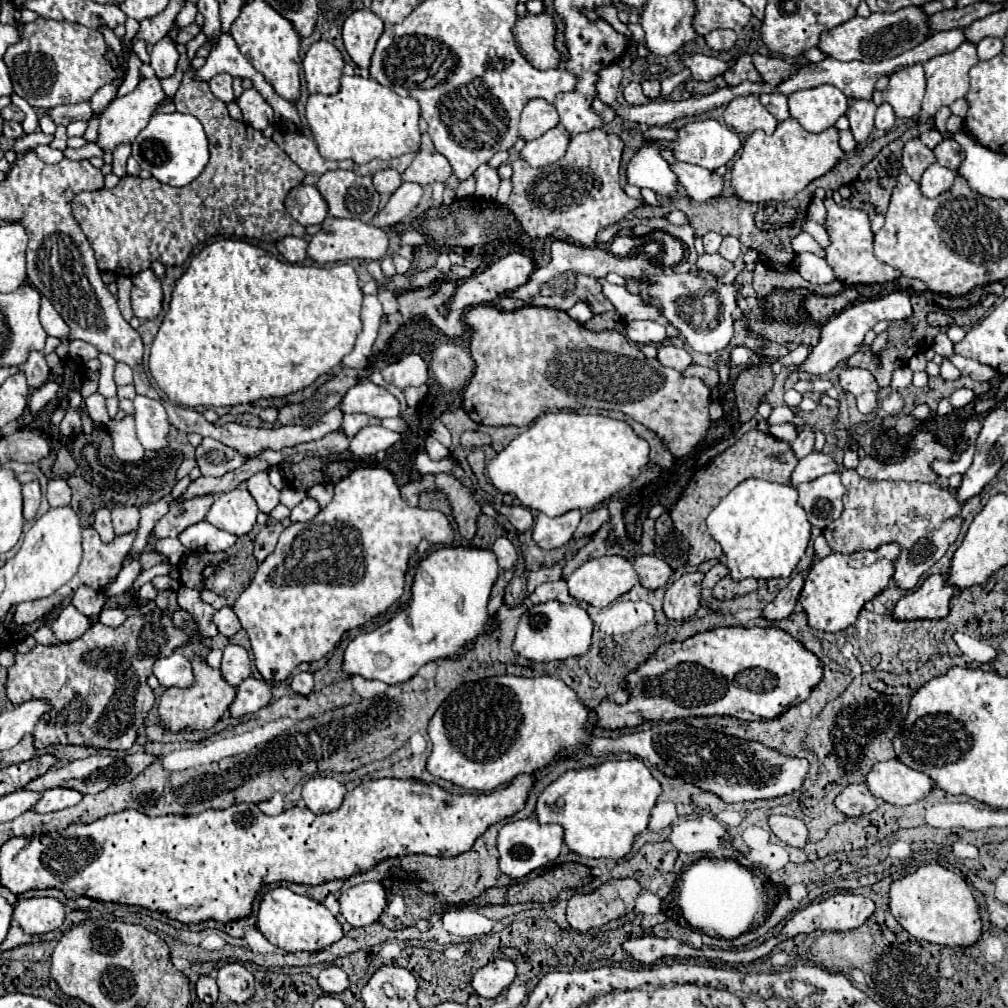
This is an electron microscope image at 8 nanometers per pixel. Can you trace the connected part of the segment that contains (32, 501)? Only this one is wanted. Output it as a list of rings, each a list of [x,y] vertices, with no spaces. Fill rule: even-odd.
[[[28,482],[22,486],[22,496],[24,496],[24,520],[32,520],[40,508],[40,482]]]

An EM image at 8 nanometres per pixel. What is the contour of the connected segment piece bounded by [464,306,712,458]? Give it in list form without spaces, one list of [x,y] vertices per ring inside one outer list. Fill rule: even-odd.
[[[474,306],[470,308],[470,312],[464,316],[464,322],[470,326],[472,330],[472,338],[470,338],[470,352],[472,352],[472,358],[476,362],[476,370],[474,370],[474,376],[470,378],[468,386],[466,386],[466,392],[464,392],[464,410],[468,412],[468,416],[474,420],[474,422],[480,422],[480,424],[486,424],[486,426],[530,426],[540,414],[544,414],[546,410],[580,410],[580,408],[608,408],[608,410],[618,410],[618,412],[624,412],[626,416],[634,418],[636,422],[644,424],[646,428],[650,428],[662,442],[666,442],[670,454],[674,458],[682,458],[686,456],[708,432],[710,428],[710,414],[708,414],[708,408],[710,408],[710,388],[700,380],[700,378],[686,378],[682,376],[680,372],[676,372],[674,368],[666,368],[662,366],[656,358],[646,358],[642,354],[642,350],[628,342],[626,336],[618,334],[618,332],[590,332],[586,330],[582,324],[574,322],[566,312],[560,312],[560,310],[548,310],[548,308],[520,308],[516,312],[502,312],[494,306]]]

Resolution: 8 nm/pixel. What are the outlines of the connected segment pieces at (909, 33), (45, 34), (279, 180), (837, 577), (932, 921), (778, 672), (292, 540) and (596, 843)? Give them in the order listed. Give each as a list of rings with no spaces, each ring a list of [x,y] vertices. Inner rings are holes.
[[[908,6],[898,12],[876,12],[868,18],[854,16],[852,20],[828,30],[820,38],[820,50],[824,50],[828,56],[850,62],[850,60],[862,60],[862,62],[880,62],[886,58],[894,58],[906,50],[916,48],[922,44],[932,30],[928,28],[928,14],[920,6]]]
[[[38,18],[32,24],[20,24],[20,34],[20,42],[6,50],[4,62],[10,70],[14,92],[34,108],[50,110],[60,104],[86,102],[116,76],[116,70],[104,60],[106,42],[96,28]]]
[[[188,66],[188,70],[184,72],[180,88],[174,96],[174,104],[176,110],[184,110],[196,116],[204,126],[210,142],[210,162],[204,172],[184,188],[160,184],[156,178],[142,180],[124,176],[114,188],[78,192],[72,200],[72,212],[96,254],[98,268],[104,272],[114,272],[116,276],[134,276],[150,268],[152,260],[160,260],[164,266],[182,264],[194,250],[194,246],[198,246],[200,242],[208,242],[210,238],[278,242],[286,236],[304,236],[306,228],[302,224],[296,224],[296,220],[292,220],[292,216],[288,216],[284,208],[288,192],[304,182],[304,172],[288,158],[288,154],[272,138],[266,138],[260,130],[254,130],[250,124],[228,116],[226,104],[210,92],[208,82],[196,80],[196,68],[192,66]]]
[[[888,542],[878,550],[858,550],[854,554],[832,552],[812,564],[806,584],[800,594],[800,604],[808,614],[808,624],[816,630],[840,632],[852,626],[864,604],[876,598],[894,576],[894,562],[900,554],[900,544]]]
[[[926,864],[916,872],[892,882],[888,906],[900,926],[916,940],[942,946],[972,946],[982,932],[978,906],[970,886],[956,872],[940,864]]]
[[[716,628],[690,636],[684,642],[662,644],[644,664],[626,674],[628,702],[618,704],[604,698],[592,714],[596,716],[594,726],[602,730],[636,728],[650,720],[680,720],[690,716],[734,716],[740,720],[770,720],[784,714],[796,702],[804,702],[810,696],[812,686],[822,680],[820,660],[808,652],[798,640],[780,628]]]
[[[360,466],[342,478],[334,486],[334,498],[326,508],[308,522],[290,524],[280,534],[276,550],[258,566],[256,576],[232,606],[250,636],[254,662],[262,678],[266,682],[286,680],[298,664],[316,662],[332,652],[344,632],[390,608],[402,596],[408,558],[422,538],[432,544],[450,544],[454,532],[442,512],[410,508],[402,500],[392,472]]]
[[[640,758],[606,760],[598,766],[568,770],[538,798],[538,822],[556,822],[564,828],[566,846],[586,858],[618,860],[632,850],[636,834],[648,826],[650,812],[660,796],[660,782]],[[540,806],[548,806],[546,812]]]

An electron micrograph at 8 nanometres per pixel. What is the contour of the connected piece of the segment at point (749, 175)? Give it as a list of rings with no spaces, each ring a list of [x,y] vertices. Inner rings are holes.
[[[788,118],[778,124],[772,136],[756,130],[746,138],[744,148],[732,166],[732,188],[734,194],[746,202],[790,200],[812,180],[830,172],[844,156],[846,154],[838,144],[838,130],[834,126],[820,134],[812,134],[806,132],[798,120]]]

